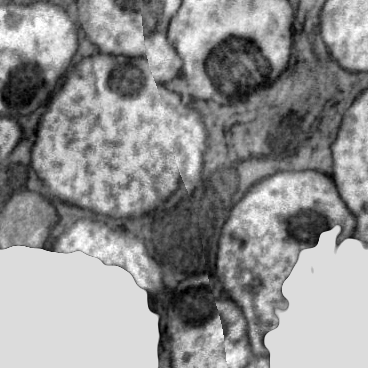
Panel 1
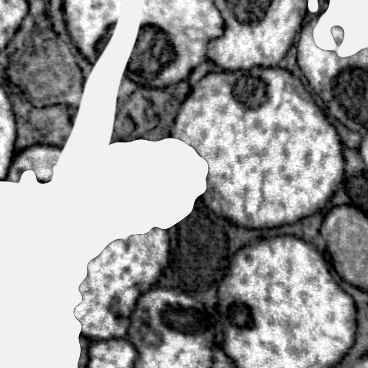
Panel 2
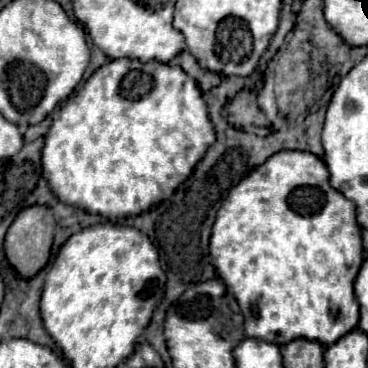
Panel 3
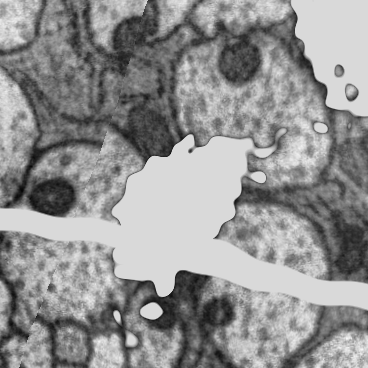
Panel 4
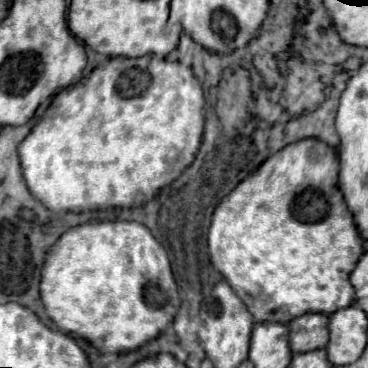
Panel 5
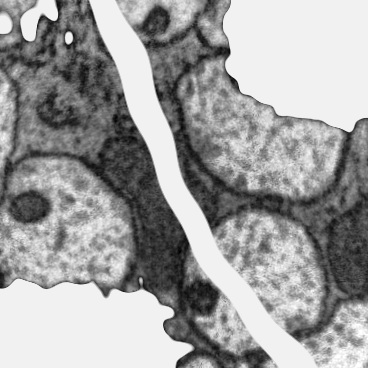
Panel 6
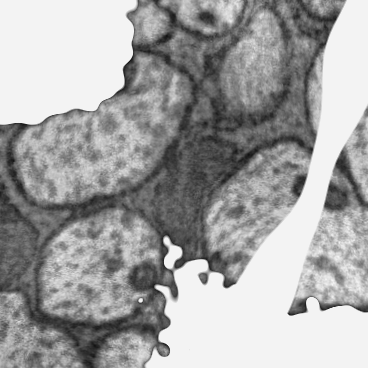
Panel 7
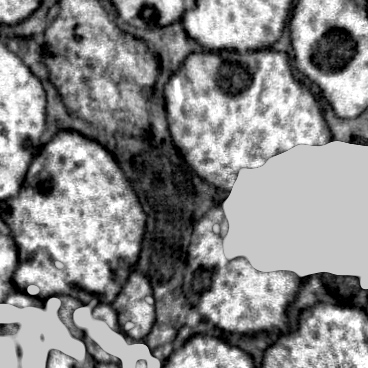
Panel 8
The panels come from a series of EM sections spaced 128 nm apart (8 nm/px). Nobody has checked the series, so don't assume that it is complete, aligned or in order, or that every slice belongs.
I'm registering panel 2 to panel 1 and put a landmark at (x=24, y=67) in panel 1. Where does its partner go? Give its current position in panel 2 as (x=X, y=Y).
(x=351, y=83)

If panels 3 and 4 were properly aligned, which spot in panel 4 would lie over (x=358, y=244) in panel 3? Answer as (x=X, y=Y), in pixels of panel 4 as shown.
(x=5, y=266)

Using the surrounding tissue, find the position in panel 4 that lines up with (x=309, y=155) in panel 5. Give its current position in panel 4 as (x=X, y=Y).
(x=63, y=153)

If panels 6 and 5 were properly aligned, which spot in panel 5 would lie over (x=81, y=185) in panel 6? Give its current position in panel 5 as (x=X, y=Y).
(x=264, y=182)

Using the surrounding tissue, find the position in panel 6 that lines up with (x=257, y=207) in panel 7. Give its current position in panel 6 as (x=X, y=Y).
(x=77, y=222)

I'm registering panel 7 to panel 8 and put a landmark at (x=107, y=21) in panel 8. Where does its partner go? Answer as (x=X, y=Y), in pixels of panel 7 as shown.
(x=244, y=22)

